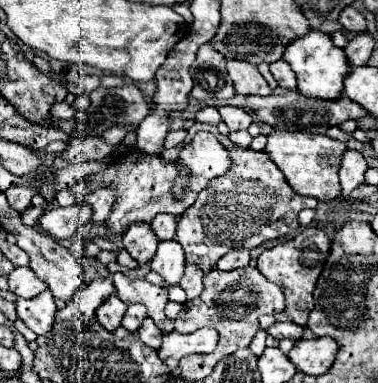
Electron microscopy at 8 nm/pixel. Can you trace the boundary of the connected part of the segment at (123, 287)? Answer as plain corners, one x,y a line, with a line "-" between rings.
121,272
113,274
113,286
117,290
117,296
125,304
143,304
147,306
147,316
157,324
163,332
173,332
173,320
165,316
165,304
167,304
167,288
151,284
147,280
129,280

